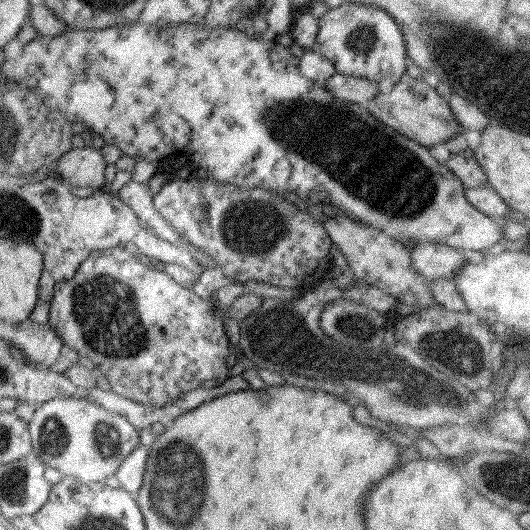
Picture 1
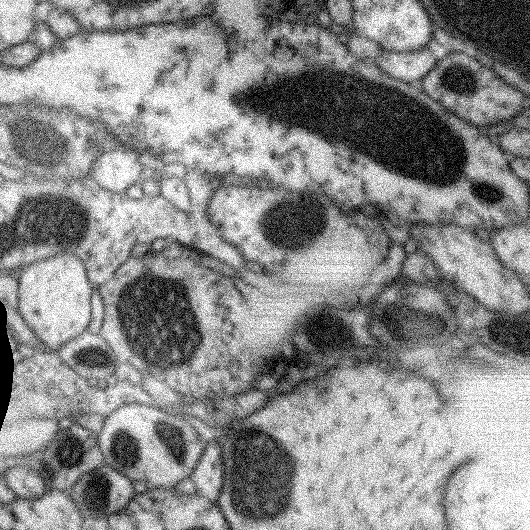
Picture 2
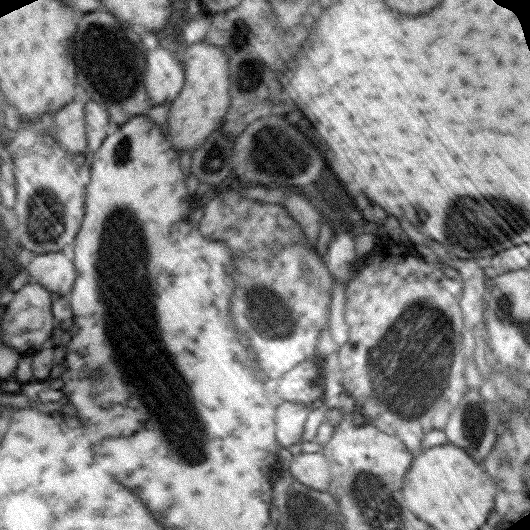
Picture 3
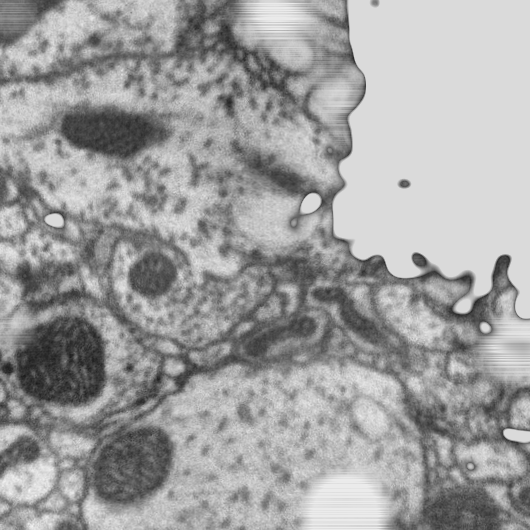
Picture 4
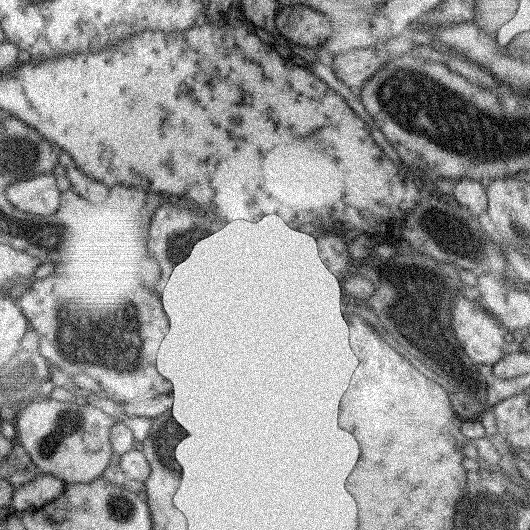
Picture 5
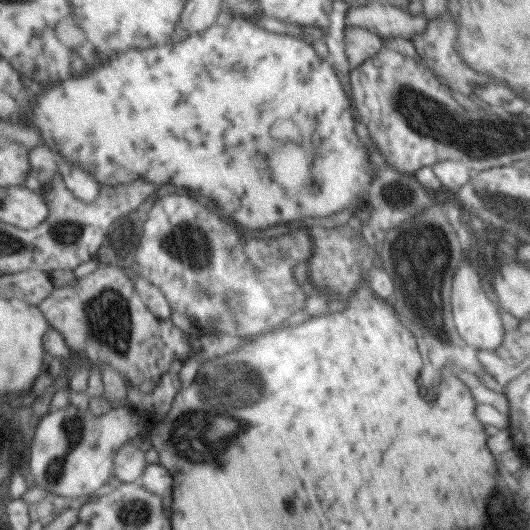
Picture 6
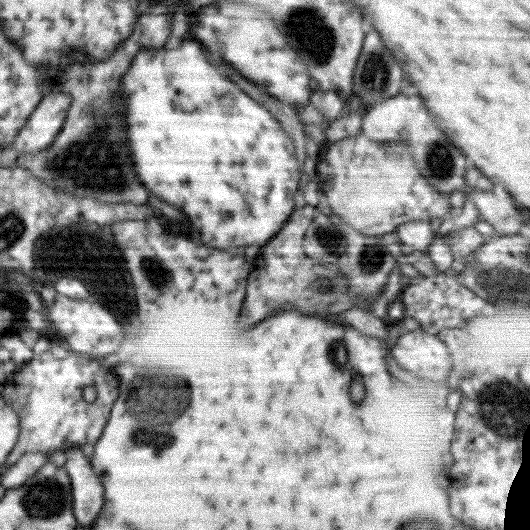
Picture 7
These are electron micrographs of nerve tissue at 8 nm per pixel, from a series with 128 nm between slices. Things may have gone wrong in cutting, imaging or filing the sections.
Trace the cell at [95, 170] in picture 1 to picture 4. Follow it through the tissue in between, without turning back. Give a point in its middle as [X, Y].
[10, 221]

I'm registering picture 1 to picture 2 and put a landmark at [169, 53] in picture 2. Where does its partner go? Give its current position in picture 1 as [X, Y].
[119, 55]

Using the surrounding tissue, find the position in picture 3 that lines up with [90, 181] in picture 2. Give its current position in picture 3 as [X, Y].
[323, 479]

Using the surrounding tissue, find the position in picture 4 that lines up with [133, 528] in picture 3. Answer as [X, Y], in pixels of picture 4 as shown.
[49, 45]

